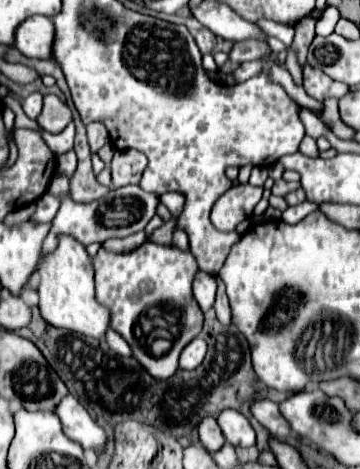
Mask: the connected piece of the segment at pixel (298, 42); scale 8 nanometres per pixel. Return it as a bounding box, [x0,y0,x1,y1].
[290,17,314,65]

